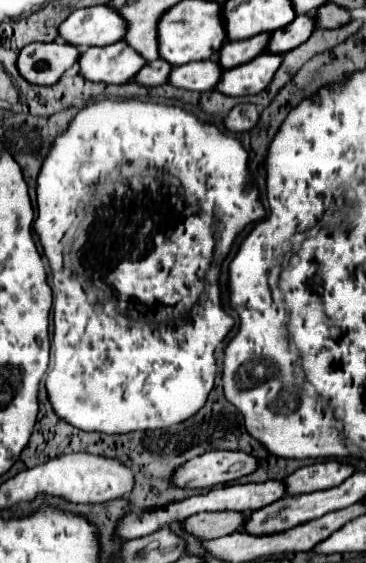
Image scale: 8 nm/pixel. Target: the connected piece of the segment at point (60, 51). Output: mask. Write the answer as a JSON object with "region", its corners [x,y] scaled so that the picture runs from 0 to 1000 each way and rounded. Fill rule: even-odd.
{"region":[[[82,76],[49,98],[49,130],[93,151],[148,151],[213,108],[213,87],[169,76]]]}

